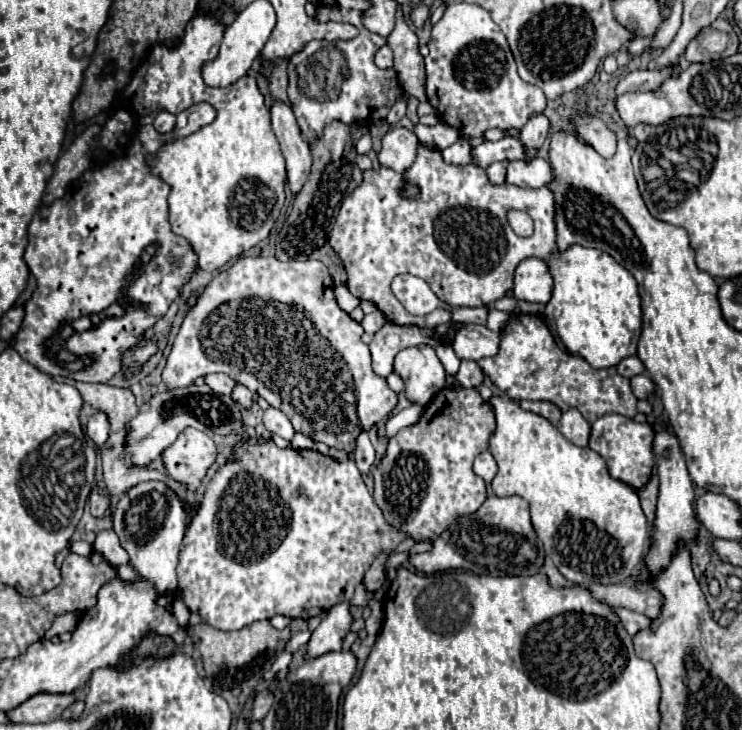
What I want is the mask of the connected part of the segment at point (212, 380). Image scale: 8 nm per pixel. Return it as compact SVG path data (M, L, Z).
M212 373L212 375L206 375L204 379L206 379L206 385L208 385L210 389L214 389L216 393L230 395L230 393L234 391L234 387L236 387L236 381L230 379L230 377L224 375L224 373Z

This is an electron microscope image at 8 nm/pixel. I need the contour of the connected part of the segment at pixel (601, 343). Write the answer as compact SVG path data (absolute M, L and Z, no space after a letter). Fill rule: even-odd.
M572 245L566 253L548 261L554 277L550 305L554 307L556 333L574 355L584 357L594 369L616 367L622 359L636 355L642 331L642 303L636 279L600 249Z

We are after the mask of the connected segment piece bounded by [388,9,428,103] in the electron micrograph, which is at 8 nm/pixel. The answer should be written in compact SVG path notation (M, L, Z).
M400 9L396 11L396 27L388 35L388 45L394 51L394 69L398 73L400 87L406 95L416 97L420 103L426 99L426 73L424 59L418 53L418 37L404 23Z

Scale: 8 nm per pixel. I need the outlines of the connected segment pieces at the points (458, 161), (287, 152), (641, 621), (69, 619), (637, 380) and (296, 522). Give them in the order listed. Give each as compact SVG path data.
M460 137L454 145L442 149L440 153L442 153L442 157L444 157L446 163L452 163L452 165L466 165L466 163L470 163L470 149L472 149L472 147Z
M274 101L270 111L272 111L272 129L280 141L286 159L286 175L288 175L290 189L298 193L306 183L312 165L308 141L304 139L296 123L296 117L288 105Z
M618 607L618 609L614 609L614 611L618 613L618 617L620 617L624 629L626 629L632 637L634 637L638 631L650 629L650 625L652 625L652 621L650 621L646 615L634 613L634 611L630 611L630 609L622 609L622 607Z
M74 611L60 615L60 617L52 623L52 627L46 631L46 639L54 637L54 635L60 635L60 633L64 633L64 631L74 631L74 627L76 627L76 623L78 623L78 617L80 617L80 613L74 613Z
M638 375L638 377L632 377L630 379L630 387L632 387L632 393L638 397L638 399L648 399L656 393L656 385L652 383L650 377L646 375Z
M248 437L248 439L238 441L236 447L232 449L232 453L234 453L232 459L226 461L214 473L212 481L208 481L208 485L206 485L200 509L196 511L196 515L194 515L186 535L184 535L184 541L180 547L180 563L176 569L178 589L180 589L180 595L186 603L186 607L192 613L198 613L202 617L202 621L214 629L222 629L222 631L242 629L242 627L252 625L254 621L272 619L274 615L284 615L290 619L310 619L310 617L316 617L318 613L328 611L338 601L350 603L352 595L354 595L354 587L362 581L366 569L372 565L376 555L380 551L396 549L406 539L406 533L402 533L396 527L386 523L382 509L378 509L378 505L374 503L372 495L368 493L368 489L364 485L364 479L362 479L356 463L352 459L346 459L340 463L328 455L314 451L314 449L306 449L306 451L292 449L292 447L280 449L280 447L276 447L276 443L272 439L268 439L266 443L258 443L258 437Z

